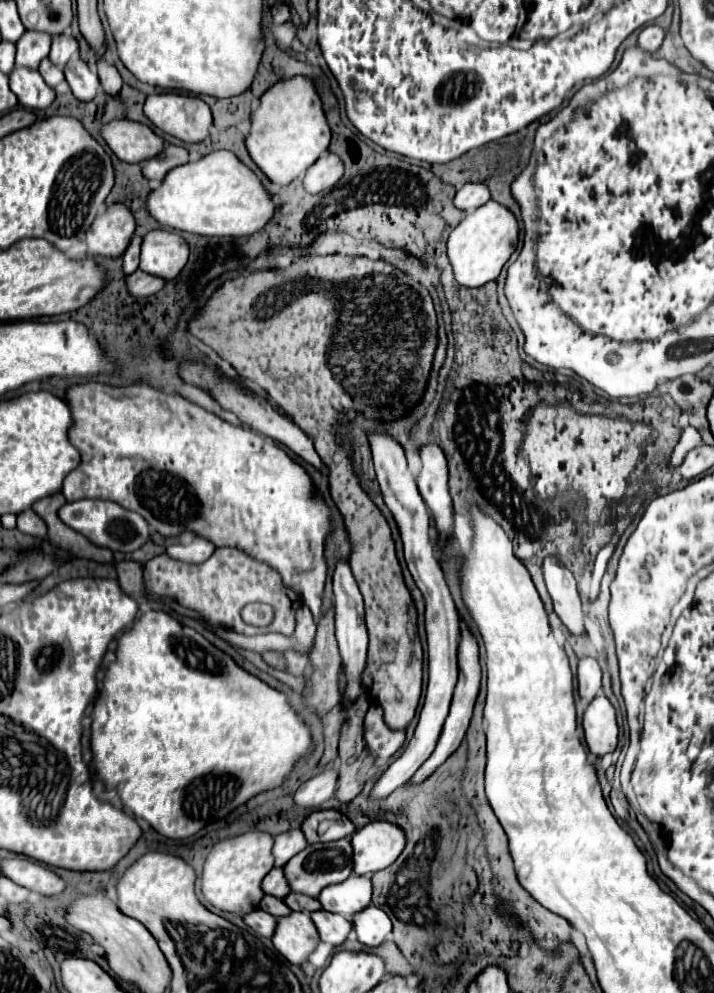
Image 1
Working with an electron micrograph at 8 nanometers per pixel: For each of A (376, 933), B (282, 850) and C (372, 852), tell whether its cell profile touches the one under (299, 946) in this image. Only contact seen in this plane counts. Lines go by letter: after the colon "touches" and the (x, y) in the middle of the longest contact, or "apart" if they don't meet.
A: apart
B: apart
C: apart

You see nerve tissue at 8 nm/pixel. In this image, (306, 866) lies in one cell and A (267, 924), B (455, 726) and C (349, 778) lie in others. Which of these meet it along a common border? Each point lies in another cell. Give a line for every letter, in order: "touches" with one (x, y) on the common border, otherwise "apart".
A: apart
B: apart
C: apart

